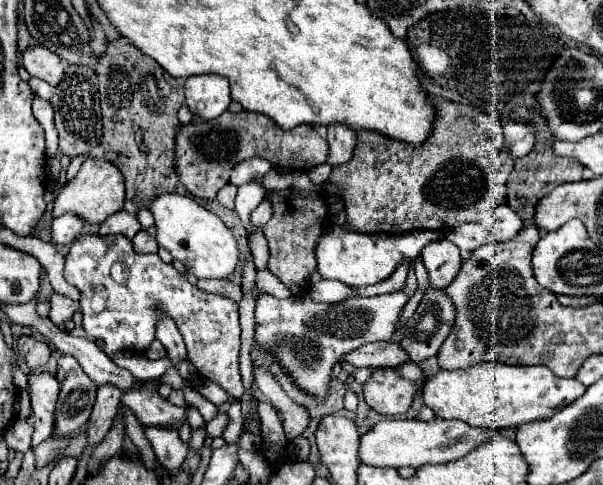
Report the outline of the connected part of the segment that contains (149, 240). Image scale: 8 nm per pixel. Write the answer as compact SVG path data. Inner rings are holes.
M139 230L139 232L135 234L135 238L131 240L131 244L133 244L135 252L139 252L139 254L157 252L157 240L155 240L149 232L145 232L145 230Z

